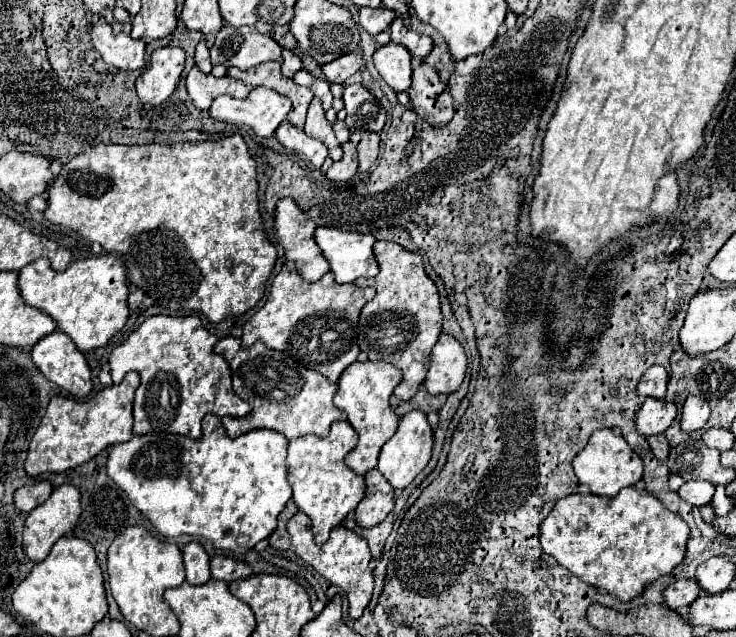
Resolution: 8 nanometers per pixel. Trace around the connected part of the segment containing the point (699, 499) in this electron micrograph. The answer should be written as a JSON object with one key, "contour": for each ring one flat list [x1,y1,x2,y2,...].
{"contour":[[689,481,679,489,679,495,693,507,703,507,707,503,711,503,715,493,715,487,709,481]]}

